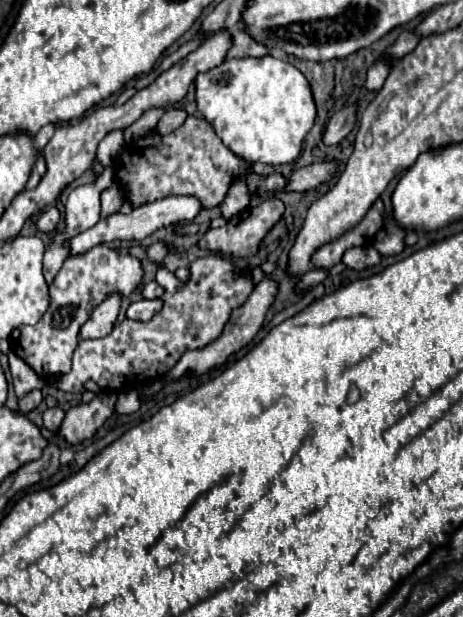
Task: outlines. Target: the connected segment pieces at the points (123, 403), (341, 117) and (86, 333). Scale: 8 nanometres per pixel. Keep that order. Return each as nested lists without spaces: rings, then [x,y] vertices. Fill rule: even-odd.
[[[130,389],[130,391],[122,391],[118,395],[114,413],[116,415],[130,415],[130,413],[138,411],[138,407],[140,407],[140,397],[138,397],[138,393],[134,389]]]
[[[356,105],[336,111],[324,129],[324,137],[322,137],[324,145],[330,147],[330,145],[336,145],[338,141],[342,141],[352,131],[354,121],[356,121]]]
[[[110,295],[104,303],[100,303],[94,309],[90,319],[80,327],[82,339],[106,337],[112,331],[112,327],[114,327],[118,311],[120,311],[120,297],[118,295]]]

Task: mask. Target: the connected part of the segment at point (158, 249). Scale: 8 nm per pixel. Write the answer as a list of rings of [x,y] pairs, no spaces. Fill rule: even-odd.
[[[158,241],[158,243],[154,243],[154,245],[148,247],[148,257],[150,257],[154,263],[160,263],[166,255],[168,255],[168,243]]]

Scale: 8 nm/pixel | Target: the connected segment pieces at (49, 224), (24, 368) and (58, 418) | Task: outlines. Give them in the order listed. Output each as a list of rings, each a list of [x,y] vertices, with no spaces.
[[[54,207],[46,209],[46,211],[38,217],[36,227],[38,227],[38,231],[42,231],[42,233],[54,233],[54,231],[56,231],[56,227],[54,227]]]
[[[10,353],[8,357],[10,357],[10,373],[16,397],[24,397],[28,391],[44,387],[44,379],[40,379],[20,357],[16,357],[14,353]]]
[[[58,407],[44,411],[44,427],[46,427],[48,431],[56,431],[56,429],[60,427],[62,419],[64,419],[64,411],[58,409]]]

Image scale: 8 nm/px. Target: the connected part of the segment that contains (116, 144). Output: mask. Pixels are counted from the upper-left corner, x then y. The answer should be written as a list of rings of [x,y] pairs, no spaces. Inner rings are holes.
[[[112,131],[108,133],[100,145],[98,145],[98,153],[96,153],[96,161],[104,163],[104,167],[112,165],[112,155],[116,155],[116,151],[120,151],[120,147],[124,147],[124,137],[122,131]]]

